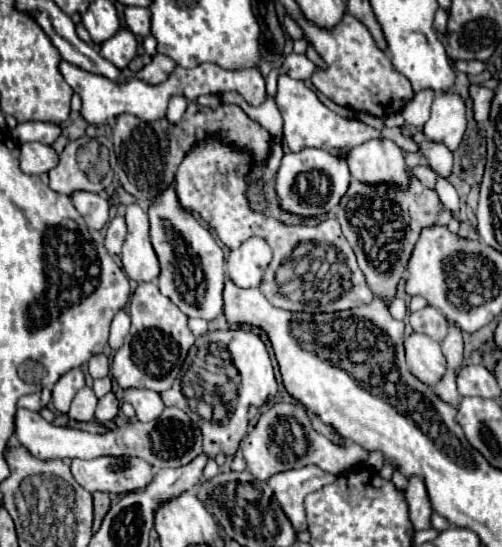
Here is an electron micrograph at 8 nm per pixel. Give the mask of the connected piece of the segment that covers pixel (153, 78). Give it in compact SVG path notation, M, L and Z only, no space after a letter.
M156 53L154 59L148 65L144 65L140 71L132 71L132 69L126 67L122 73L124 73L124 77L138 77L144 83L158 85L158 83L168 79L168 75L174 67L176 67L176 63L170 57L166 57L162 53Z

